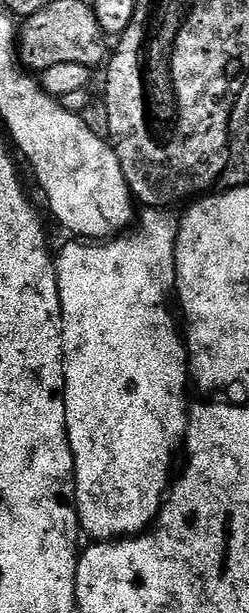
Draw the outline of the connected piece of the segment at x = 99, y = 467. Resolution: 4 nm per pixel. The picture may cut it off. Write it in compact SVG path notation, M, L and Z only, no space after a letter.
M146 208L143 213L133 230L101 242L70 242L74 244L64 245L59 252L56 252L54 260L54 269L58 275L60 302L62 303L62 365L64 366L62 397L66 411L66 433L74 455L74 502L78 506L78 522L81 531L85 535L87 532L91 536L89 539L94 542L105 542L115 538L133 538L145 533L153 525L154 519L158 517L158 511L162 508L162 501L166 499L168 489L172 484L170 463L174 460L174 451L180 448L186 435L188 357L179 325L178 328L174 325L174 316L170 313L172 285L176 280L174 251L176 250L178 226L175 217L165 216L167 214L165 211Z

